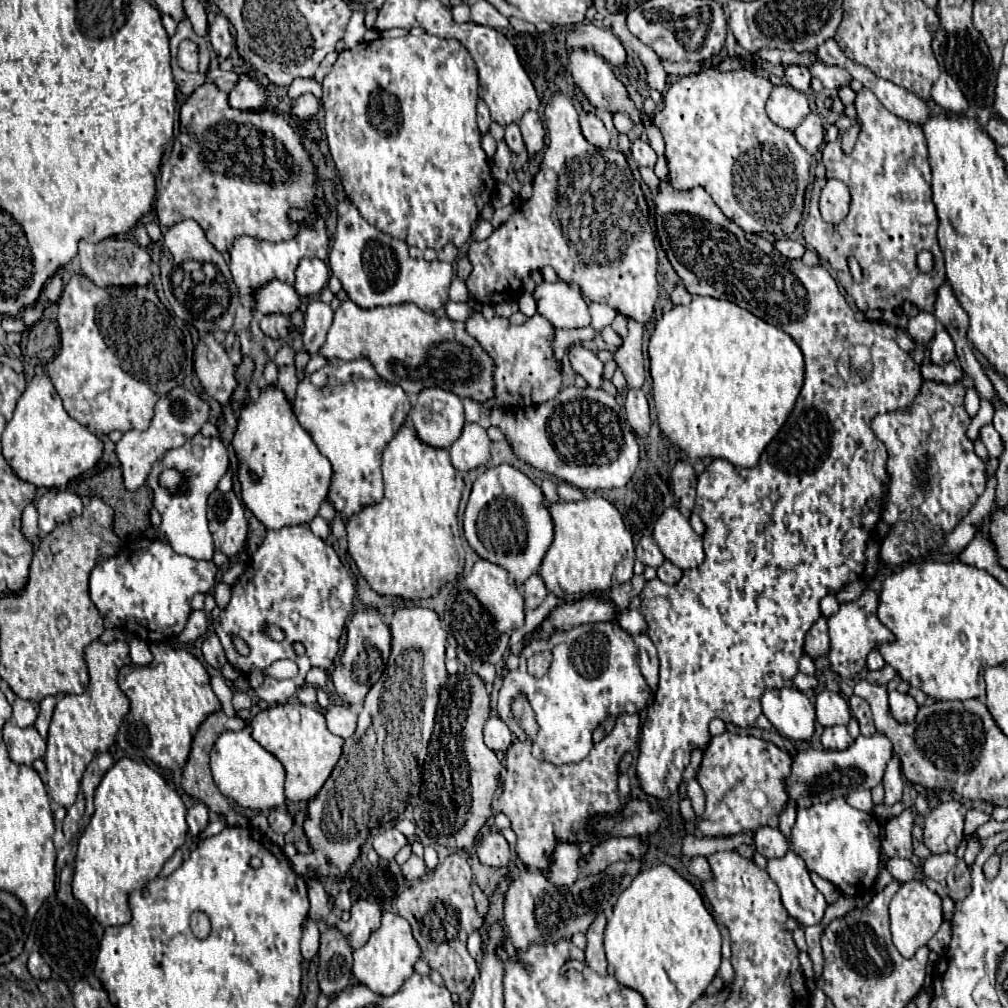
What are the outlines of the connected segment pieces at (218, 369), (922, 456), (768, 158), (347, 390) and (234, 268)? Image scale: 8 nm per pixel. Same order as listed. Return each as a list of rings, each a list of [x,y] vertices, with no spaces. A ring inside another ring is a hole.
[[[207,335],[195,349],[195,373],[207,395],[217,399],[222,406],[231,399],[237,387],[235,365],[213,335]]]
[[[923,379],[919,395],[911,403],[911,407],[889,411],[875,415],[871,421],[871,429],[879,441],[887,447],[887,493],[881,505],[881,519],[889,525],[887,537],[881,541],[879,561],[883,565],[903,565],[929,553],[937,551],[947,533],[955,529],[955,525],[969,513],[979,495],[985,491],[985,463],[975,455],[973,443],[965,437],[965,431],[971,423],[963,407],[967,387],[959,381],[955,385],[947,385],[941,381]]]
[[[705,69],[705,71],[699,71],[699,73],[695,73],[695,75],[687,75],[687,77],[681,77],[681,79],[677,79],[677,81],[675,81],[675,83],[673,83],[673,85],[671,85],[671,87],[669,87],[669,91],[667,91],[667,93],[665,93],[665,97],[663,97],[663,107],[661,107],[661,109],[659,109],[659,111],[657,111],[657,113],[655,113],[655,115],[653,115],[653,125],[655,125],[655,127],[657,127],[657,129],[659,129],[659,131],[661,131],[661,135],[663,135],[663,139],[665,139],[665,157],[667,157],[667,165],[669,165],[669,183],[671,183],[671,187],[673,187],[673,189],[679,189],[679,191],[683,191],[683,189],[693,189],[693,187],[703,187],[703,189],[705,189],[705,191],[707,191],[707,193],[709,193],[709,195],[711,195],[711,199],[713,199],[713,201],[715,201],[715,205],[717,205],[717,207],[719,207],[719,209],[721,209],[721,211],[723,211],[723,213],[725,213],[725,215],[727,215],[727,217],[729,217],[729,219],[733,219],[733,221],[735,221],[735,223],[737,223],[737,225],[739,225],[739,227],[741,227],[741,229],[743,229],[743,231],[747,231],[747,233],[771,233],[771,235],[777,235],[777,237],[779,237],[779,235],[791,235],[791,233],[793,233],[793,231],[795,231],[795,227],[797,227],[797,223],[799,223],[799,219],[801,219],[801,213],[803,213],[803,203],[805,203],[805,191],[807,191],[807,185],[809,185],[809,161],[811,161],[811,155],[809,155],[809,153],[807,153],[807,151],[805,151],[805,149],[803,149],[803,147],[801,147],[801,145],[799,145],[799,143],[797,143],[797,139],[795,139],[795,135],[793,135],[793,131],[787,131],[787,129],[781,129],[781,127],[777,127],[777,125],[773,125],[773,123],[771,123],[771,119],[769,119],[769,117],[767,117],[767,115],[765,115],[765,101],[767,101],[767,97],[769,97],[769,93],[771,93],[771,89],[773,89],[773,85],[771,85],[771,81],[769,81],[769,79],[765,79],[765,77],[761,77],[761,75],[757,75],[757,73],[753,73],[753,71],[749,71],[749,69],[737,69],[737,71],[729,71],[729,73],[717,73],[717,71],[715,71],[715,69]],[[755,151],[761,151],[761,161],[759,161],[759,159],[757,159],[757,157],[759,157],[759,155],[755,155],[755,159],[751,159],[751,161],[745,161],[745,157],[743,157],[743,155],[749,155],[749,153],[755,153]]]
[[[329,359],[323,369],[305,375],[299,381],[295,417],[311,435],[321,455],[333,465],[327,501],[341,515],[343,523],[347,523],[353,513],[383,499],[381,453],[395,431],[403,427],[409,411],[411,403],[405,391],[399,385],[381,379],[365,359]]]
[[[317,217],[313,227],[303,227],[299,229],[297,237],[291,241],[281,241],[281,243],[271,243],[271,241],[258,240],[251,236],[243,235],[237,238],[233,249],[231,249],[231,261],[229,269],[233,273],[233,281],[239,289],[239,299],[241,303],[253,311],[255,307],[255,291],[263,287],[263,283],[269,283],[273,279],[291,283],[295,281],[295,267],[303,257],[317,257],[325,259],[329,253],[329,241],[327,241],[327,231],[325,231],[325,219]]]

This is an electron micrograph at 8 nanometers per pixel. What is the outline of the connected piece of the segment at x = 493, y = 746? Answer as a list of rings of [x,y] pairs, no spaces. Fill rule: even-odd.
[[[499,715],[489,717],[489,721],[483,727],[483,733],[485,733],[485,745],[491,751],[507,751],[507,747],[513,741],[513,733],[509,731],[507,723],[499,719]]]

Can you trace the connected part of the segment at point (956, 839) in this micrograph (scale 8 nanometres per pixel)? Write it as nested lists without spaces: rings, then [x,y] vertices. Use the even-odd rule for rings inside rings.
[[[941,801],[927,817],[923,827],[923,843],[933,855],[957,851],[963,841],[963,819],[967,809],[955,801]]]

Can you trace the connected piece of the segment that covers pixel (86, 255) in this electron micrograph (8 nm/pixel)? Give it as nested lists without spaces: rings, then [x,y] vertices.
[[[109,237],[103,239],[101,243],[79,243],[79,259],[81,259],[81,271],[87,279],[91,279],[97,287],[143,287],[151,281],[151,257],[145,249],[141,249],[137,243],[129,239],[119,239],[119,237]]]

